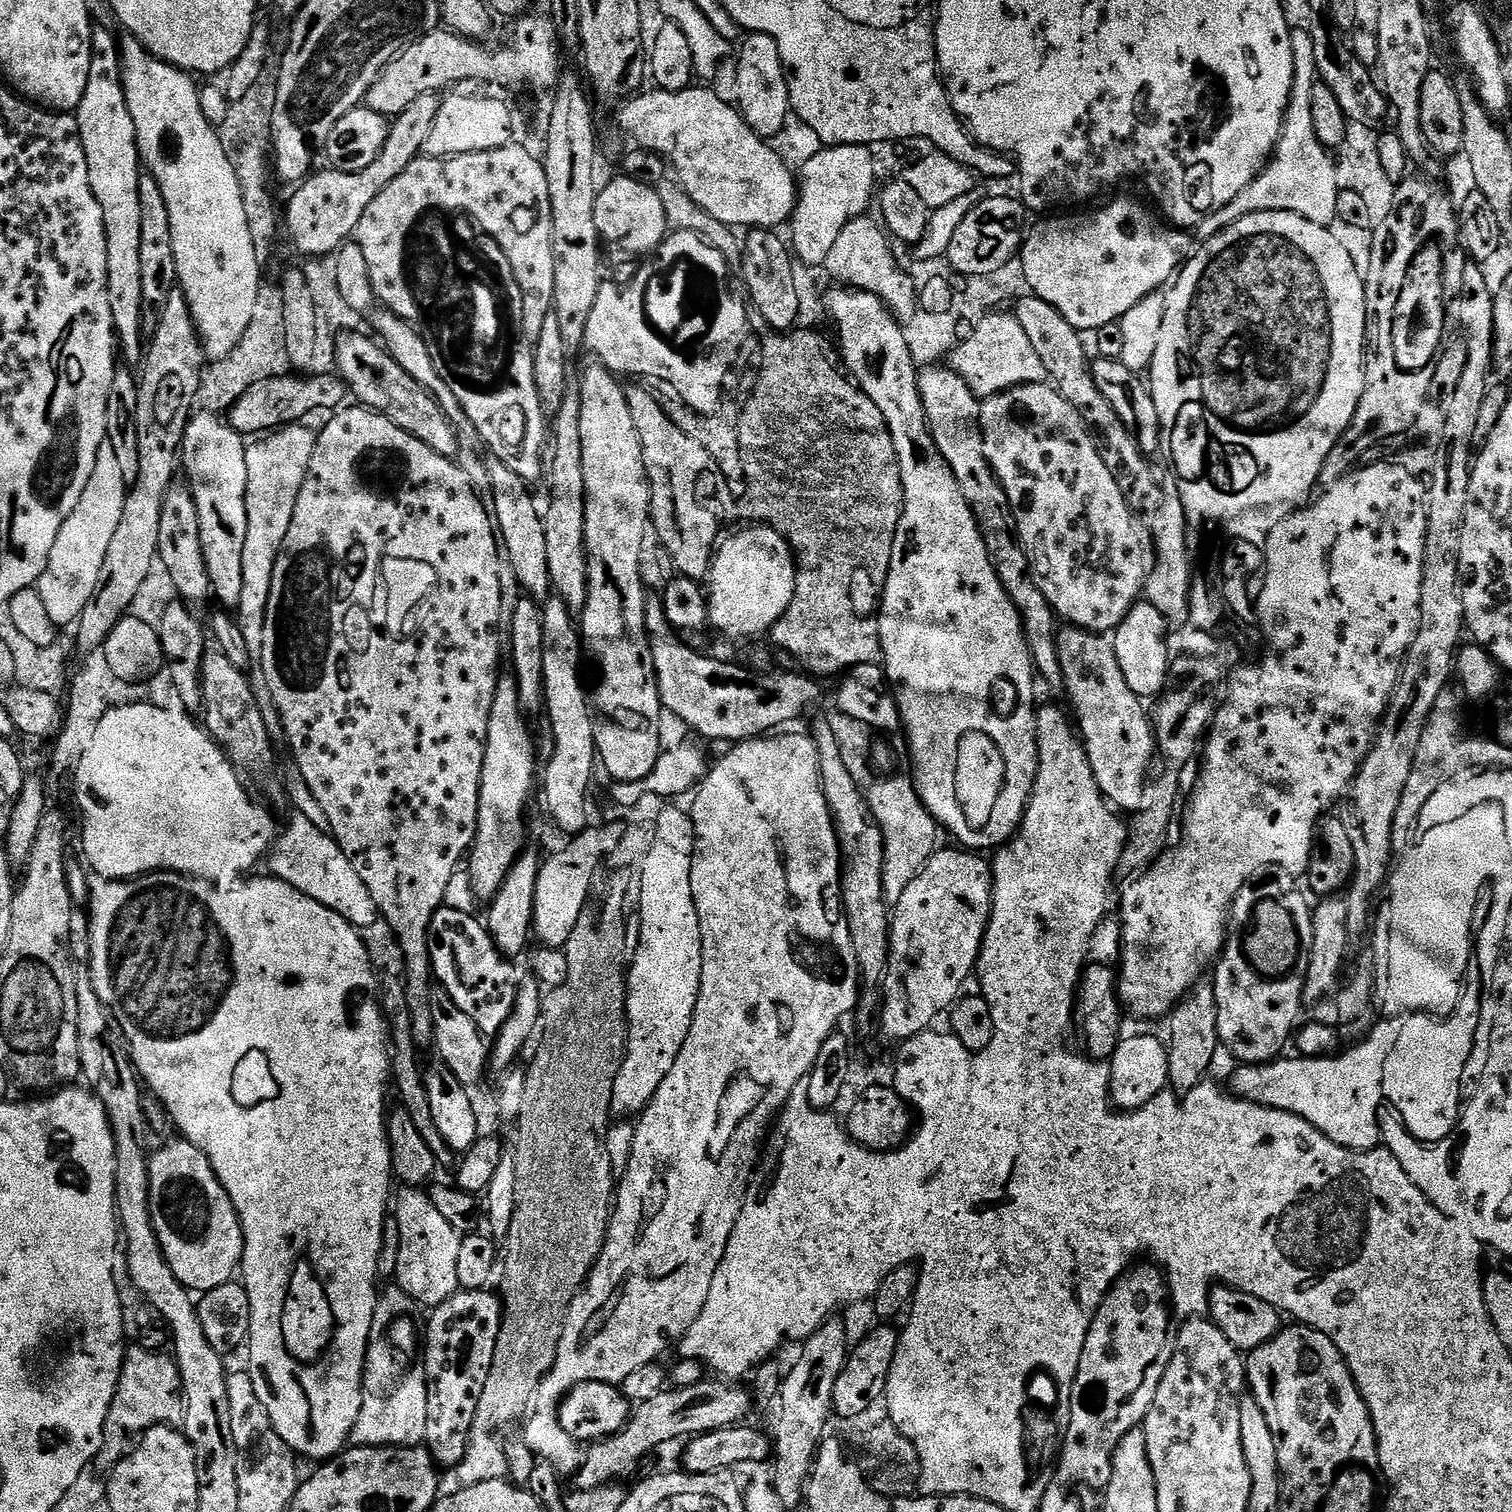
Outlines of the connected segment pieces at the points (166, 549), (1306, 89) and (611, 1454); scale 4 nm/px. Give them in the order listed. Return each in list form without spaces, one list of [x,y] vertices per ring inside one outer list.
[[[174,482],[162,502],[162,526],[158,526],[158,557],[170,570],[176,595],[183,603],[197,606],[196,604],[212,596],[210,578],[202,554],[202,538],[198,530],[198,506],[187,483]]]
[[[1293,27],[1291,34],[1294,46],[1294,86],[1276,151],[1265,164],[1264,171],[1250,182],[1250,186],[1246,186],[1246,190],[1242,190],[1242,194],[1238,194],[1238,198],[1234,198],[1234,202],[1222,206],[1222,210],[1208,216],[1195,228],[1194,236],[1197,241],[1214,238],[1220,228],[1231,226],[1243,216],[1255,212],[1293,212],[1302,218],[1310,218],[1310,222],[1323,224],[1336,219],[1338,194],[1342,191],[1336,177],[1336,161],[1329,149],[1318,140],[1312,122],[1311,91],[1318,83],[1314,43],[1307,27]]]
[[[705,1378],[700,1384],[663,1390],[650,1401],[637,1403],[631,1409],[628,1423],[620,1432],[604,1440],[597,1440],[587,1449],[582,1463],[575,1473],[576,1484],[589,1494],[611,1485],[619,1476],[624,1476],[643,1456],[651,1457],[662,1442],[670,1439],[693,1438],[700,1433],[712,1432],[716,1428],[739,1425],[744,1415],[754,1407],[753,1397],[747,1387],[739,1388],[736,1382],[725,1382],[720,1378]]]

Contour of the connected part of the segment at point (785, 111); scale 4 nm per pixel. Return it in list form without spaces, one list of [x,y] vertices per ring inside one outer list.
[[[754,32],[743,37],[736,60],[736,100],[744,121],[762,138],[774,138],[789,114],[788,78],[772,36]]]

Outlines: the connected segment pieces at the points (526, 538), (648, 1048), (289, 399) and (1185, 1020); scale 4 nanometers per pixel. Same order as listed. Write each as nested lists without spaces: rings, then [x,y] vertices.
[[[489,455],[485,459],[490,474],[491,493],[494,494],[495,516],[501,523],[506,546],[509,547],[510,562],[521,589],[533,600],[542,602],[551,595],[552,580],[548,570],[548,544],[546,544],[543,515],[528,490],[529,483],[515,474],[498,457]]]
[[[666,806],[658,814],[647,854],[640,863],[638,881],[642,898],[637,916],[641,922],[639,942],[633,949],[629,963],[627,1002],[625,1016],[628,1022],[627,1046],[624,1049],[622,1066],[615,1079],[611,1113],[618,1118],[639,1115],[652,1100],[677,1061],[677,1055],[685,1045],[693,1025],[701,990],[702,942],[701,922],[694,906],[693,887],[690,884],[693,852],[696,849],[696,831],[691,815],[676,806]]]
[[[337,373],[308,374],[305,375],[306,378],[300,376],[303,375],[287,374],[252,384],[227,411],[228,423],[240,435],[250,436],[250,434],[254,434],[253,436],[256,436],[282,427],[289,427],[293,423],[299,423],[303,421],[308,412],[312,412],[316,408],[337,411],[346,402],[345,398],[349,397],[349,386]]]
[[[1205,982],[1197,983],[1196,987],[1192,989],[1191,992],[1188,993],[1187,996],[1184,997],[1183,1000],[1180,1001],[1179,1004],[1176,1005],[1174,1011],[1171,1013],[1170,1021],[1172,1020],[1172,1044],[1167,1045],[1168,1049],[1168,1082],[1169,1085],[1177,1093],[1183,1094],[1185,1092],[1189,1092],[1191,1088],[1194,1086],[1198,1086],[1199,1084],[1205,1083],[1206,1077],[1209,1075],[1210,1069],[1212,1067],[1212,1063],[1214,1062],[1214,1054],[1215,1050],[1218,1047],[1221,1047],[1220,1035],[1218,1034],[1218,1006],[1216,1005],[1216,989],[1213,987],[1211,983],[1204,984]]]

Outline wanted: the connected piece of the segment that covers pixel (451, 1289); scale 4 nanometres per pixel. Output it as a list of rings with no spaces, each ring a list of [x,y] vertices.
[[[403,1187],[394,1200],[393,1218],[396,1218],[398,1252],[396,1254],[396,1280],[413,1303],[434,1309],[460,1290],[458,1282],[458,1253],[461,1235],[450,1222],[435,1209],[430,1198],[424,1198],[419,1189]]]

